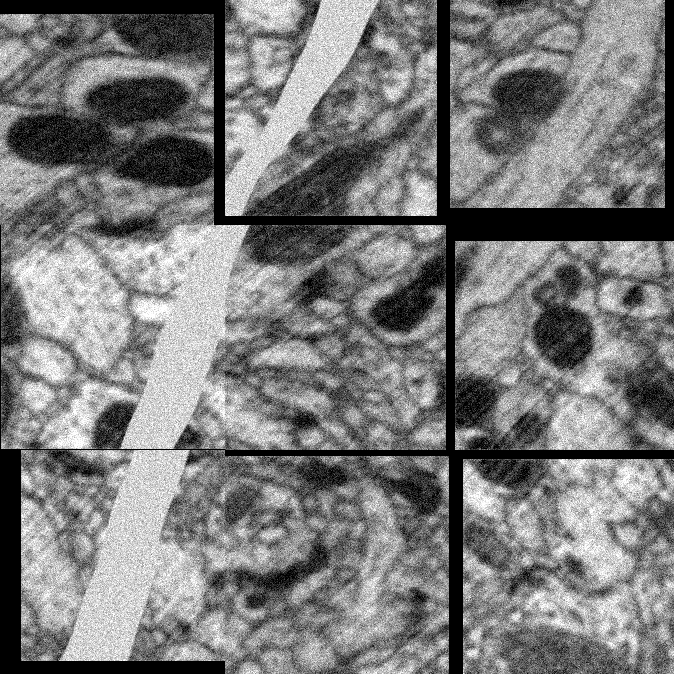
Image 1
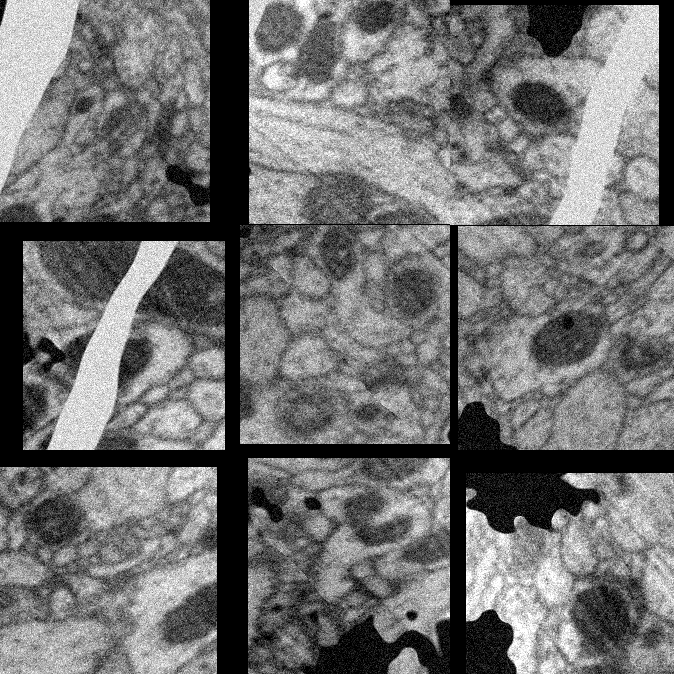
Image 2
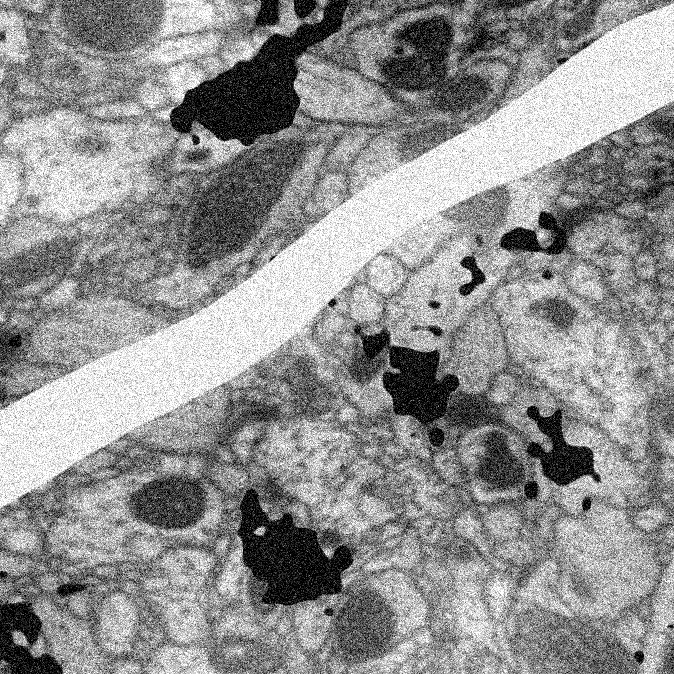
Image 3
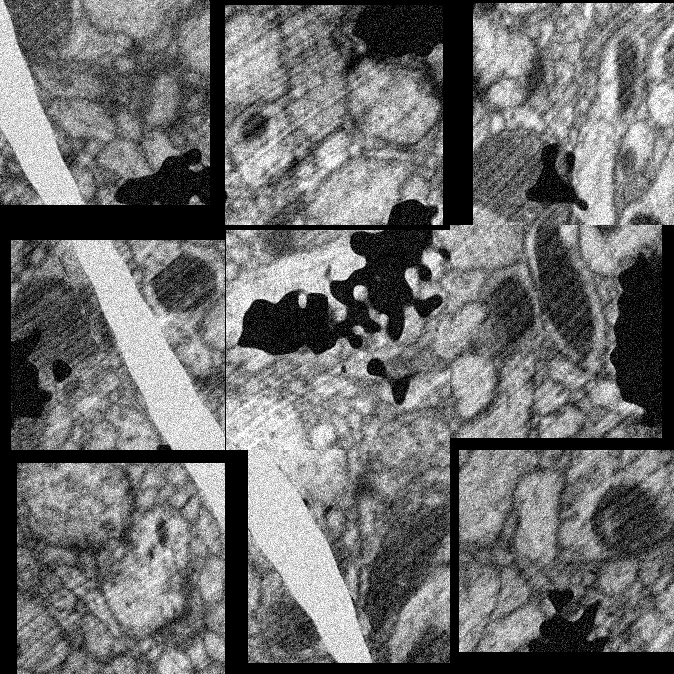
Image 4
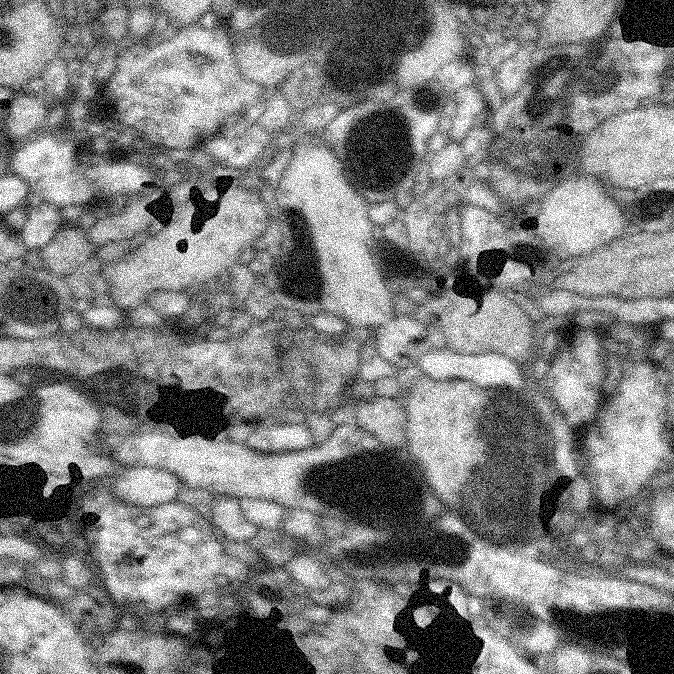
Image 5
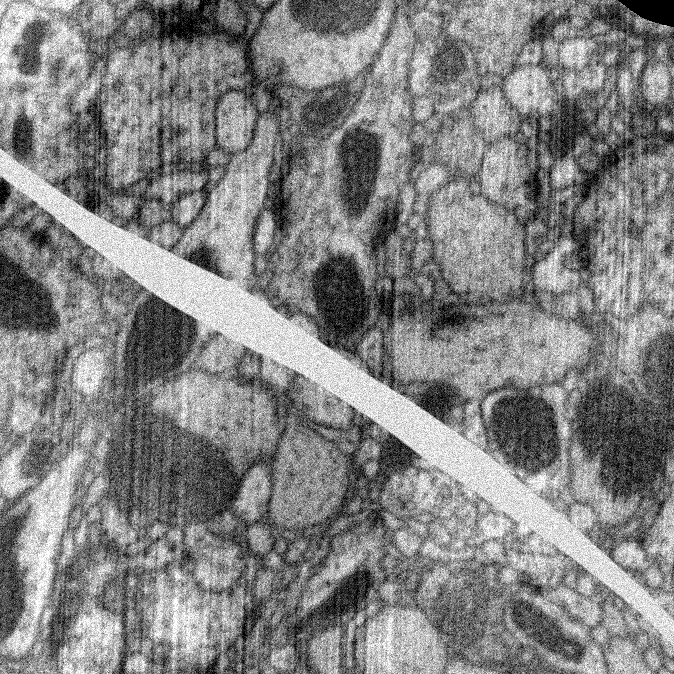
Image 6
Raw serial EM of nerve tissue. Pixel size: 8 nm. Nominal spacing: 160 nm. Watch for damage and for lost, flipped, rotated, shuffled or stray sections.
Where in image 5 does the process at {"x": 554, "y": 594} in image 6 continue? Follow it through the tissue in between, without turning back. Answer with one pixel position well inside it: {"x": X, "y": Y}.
{"x": 509, "y": 76}

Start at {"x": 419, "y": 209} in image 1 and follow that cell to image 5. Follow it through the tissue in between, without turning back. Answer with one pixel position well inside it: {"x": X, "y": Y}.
{"x": 492, "y": 370}

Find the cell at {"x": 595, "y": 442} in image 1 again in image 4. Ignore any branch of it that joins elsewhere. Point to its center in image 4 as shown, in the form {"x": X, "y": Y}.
{"x": 239, "y": 68}

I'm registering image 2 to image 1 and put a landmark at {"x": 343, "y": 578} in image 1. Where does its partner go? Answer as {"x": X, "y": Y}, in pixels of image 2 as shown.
{"x": 412, "y": 351}

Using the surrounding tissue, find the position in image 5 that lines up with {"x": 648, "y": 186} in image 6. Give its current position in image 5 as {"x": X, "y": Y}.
{"x": 143, "y": 90}

